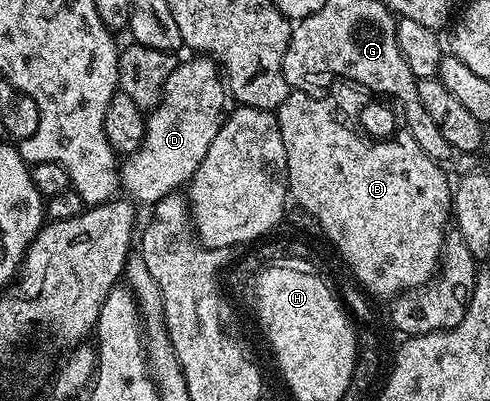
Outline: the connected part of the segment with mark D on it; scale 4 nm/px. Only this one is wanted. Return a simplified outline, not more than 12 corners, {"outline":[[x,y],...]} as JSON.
{"outline":[[208,56],[178,61],[119,166],[134,203],[193,177],[226,113]]}

